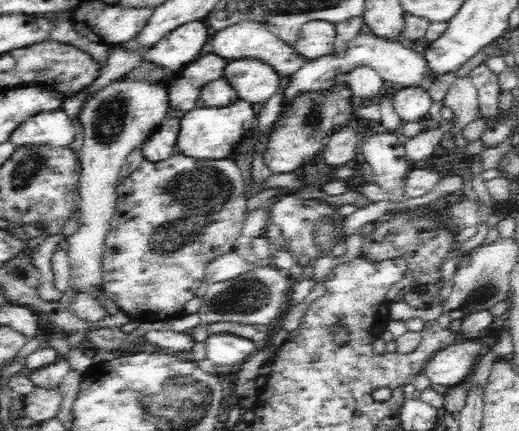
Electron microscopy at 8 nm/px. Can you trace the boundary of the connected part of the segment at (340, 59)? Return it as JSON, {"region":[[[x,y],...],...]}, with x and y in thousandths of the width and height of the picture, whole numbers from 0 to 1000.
{"region":[[[721,74],[694,77],[684,81],[669,107],[653,121],[617,132],[611,139],[593,139],[586,144],[578,160],[563,169],[547,216],[545,230],[559,230],[570,213],[586,209],[611,209],[628,202],[636,183],[644,183],[644,174],[655,169],[674,169],[690,155],[713,155],[728,167],[728,174],[744,190],[748,202],[786,204],[794,200],[809,200],[825,206],[825,202],[840,188],[819,174],[823,160],[815,135],[815,121],[800,118],[794,111],[780,111],[773,97],[751,93],[748,88],[724,84]]]}

